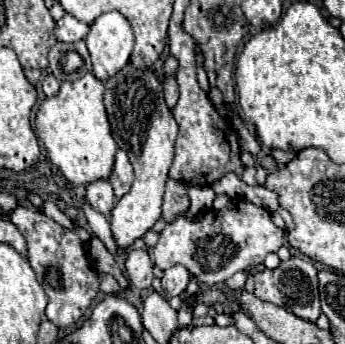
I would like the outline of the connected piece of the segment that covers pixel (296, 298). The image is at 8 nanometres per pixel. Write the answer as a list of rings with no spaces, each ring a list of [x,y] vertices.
[[[292,256],[290,260],[282,262],[276,270],[264,270],[256,274],[256,296],[260,300],[272,302],[276,306],[286,308],[292,314],[298,314],[304,320],[316,322],[320,316],[320,300],[318,300],[318,270],[312,260],[302,256]]]

